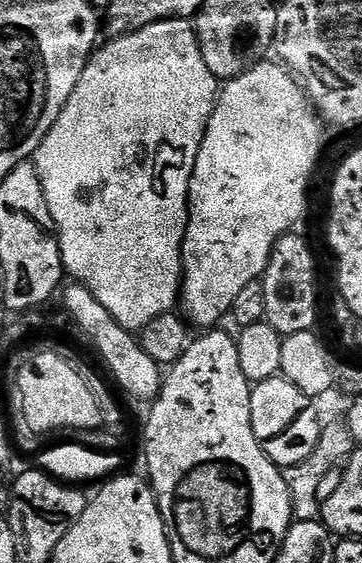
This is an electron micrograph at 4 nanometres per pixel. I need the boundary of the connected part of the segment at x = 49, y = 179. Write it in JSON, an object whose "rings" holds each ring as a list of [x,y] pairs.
{"rings":[[[190,19],[158,20],[137,29],[136,32],[129,32],[108,41],[107,45],[104,43],[96,47],[91,59],[87,61],[81,78],[77,78],[77,86],[73,86],[73,94],[69,94],[69,102],[65,102],[57,122],[53,122],[49,134],[45,134],[41,146],[36,150],[33,163],[39,175],[41,190],[45,190],[45,202],[55,223],[55,233],[59,236],[64,273],[74,283],[84,284],[93,294],[93,298],[97,298],[97,302],[101,302],[101,306],[105,306],[105,310],[113,314],[113,318],[122,328],[135,334],[180,303],[189,182],[207,123],[215,109],[215,101],[219,99],[221,82],[211,73],[209,66],[205,66],[205,58],[201,58],[201,46],[195,33],[195,25]]]}

